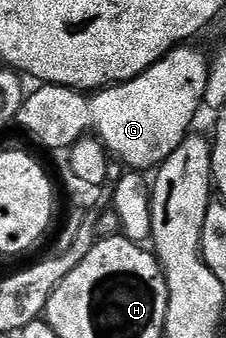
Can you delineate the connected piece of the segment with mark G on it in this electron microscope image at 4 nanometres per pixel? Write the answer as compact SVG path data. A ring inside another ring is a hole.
M183 44L169 50L166 55L152 68L140 72L127 82L120 82L117 86L107 86L93 92L69 90L66 86L39 85L35 94L25 95L22 107L16 119L17 125L23 126L36 141L50 150L69 151L87 136L93 136L102 143L107 155L119 158L126 166L134 170L150 170L162 165L180 148L180 144L191 133L190 125L198 114L198 109L203 109L202 97L208 88L210 75L210 62L198 50L193 50L193 45Z

